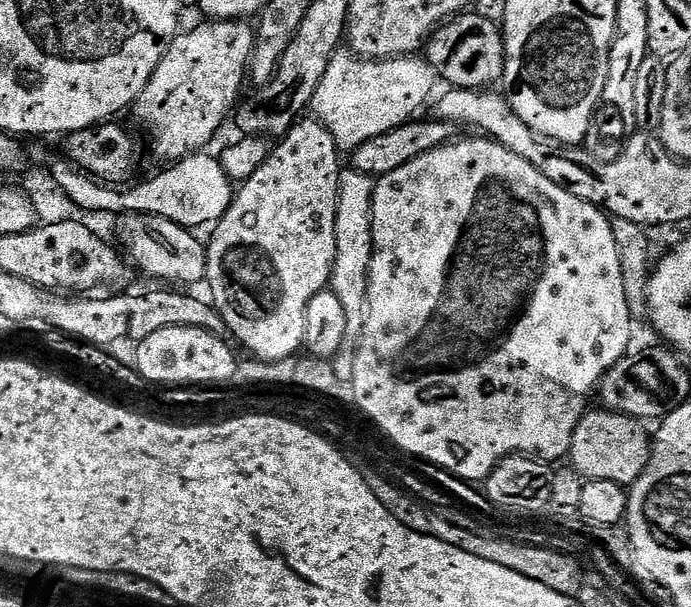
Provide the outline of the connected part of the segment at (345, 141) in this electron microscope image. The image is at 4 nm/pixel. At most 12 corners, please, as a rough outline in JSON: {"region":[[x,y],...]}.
{"region":[[337,54],[311,115],[353,150],[438,84],[424,58]]}

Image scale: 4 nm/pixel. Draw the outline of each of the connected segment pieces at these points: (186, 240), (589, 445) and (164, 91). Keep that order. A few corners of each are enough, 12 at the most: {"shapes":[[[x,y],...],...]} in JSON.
{"shapes":[[[129,212],[115,222],[131,263],[172,286],[205,279],[195,231]],[[621,412],[581,416],[570,461],[584,480],[630,486],[649,433]],[[253,25],[168,45],[134,105],[163,162],[207,149],[237,107]]]}

